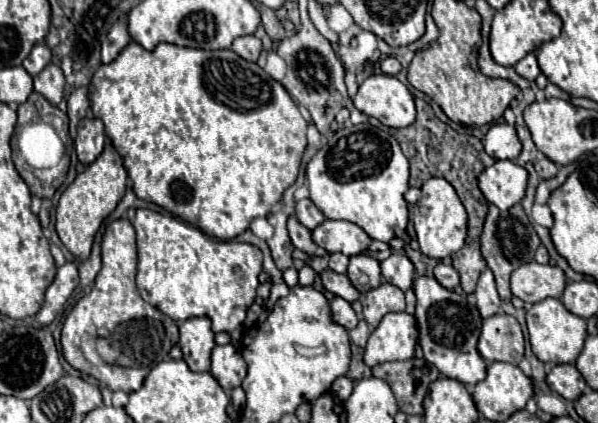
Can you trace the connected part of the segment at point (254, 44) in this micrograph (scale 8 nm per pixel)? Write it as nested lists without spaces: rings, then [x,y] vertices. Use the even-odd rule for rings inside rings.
[[[241,36],[233,42],[231,50],[249,62],[257,62],[257,58],[261,54],[261,40],[255,36]]]

